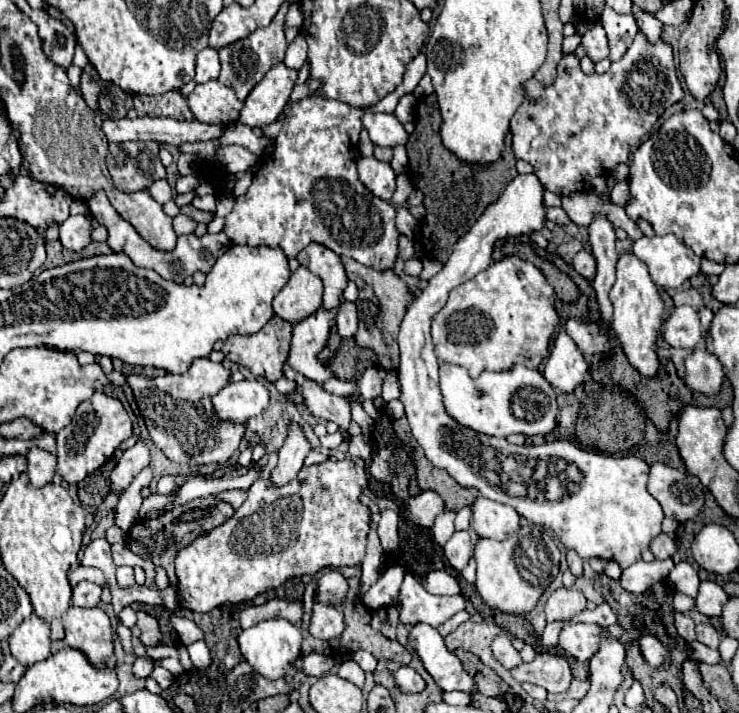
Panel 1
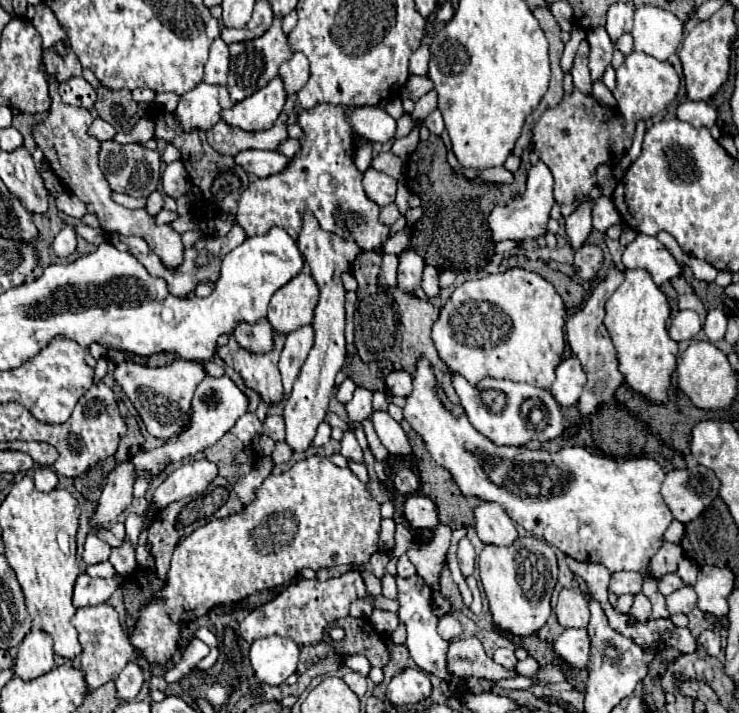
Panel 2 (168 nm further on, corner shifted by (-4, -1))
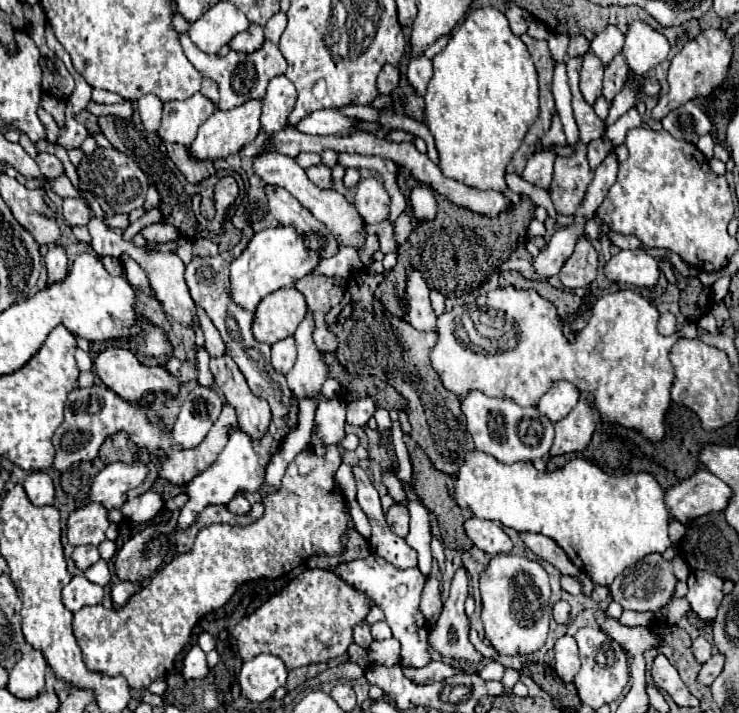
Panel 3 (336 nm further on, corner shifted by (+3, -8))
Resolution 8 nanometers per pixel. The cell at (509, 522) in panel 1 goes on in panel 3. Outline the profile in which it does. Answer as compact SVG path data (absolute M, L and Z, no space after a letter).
M472 517L472 519L468 519L464 523L464 529L466 529L466 535L472 539L472 543L478 549L482 549L482 551L486 551L490 555L510 553L512 551L510 537L494 521L486 521L486 519Z

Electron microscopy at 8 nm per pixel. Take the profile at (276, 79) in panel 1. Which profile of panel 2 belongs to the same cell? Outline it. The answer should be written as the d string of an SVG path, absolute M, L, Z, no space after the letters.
M277 76L263 90L257 90L233 108L223 110L223 120L247 132L269 130L275 124L275 118L279 118L285 100L287 92L283 80Z

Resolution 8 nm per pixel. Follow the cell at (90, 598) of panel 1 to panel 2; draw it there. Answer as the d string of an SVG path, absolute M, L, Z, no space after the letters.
M81 574L75 582L75 594L73 594L73 606L85 608L85 606L97 606L109 600L109 596L123 586L123 578L91 578L87 574Z

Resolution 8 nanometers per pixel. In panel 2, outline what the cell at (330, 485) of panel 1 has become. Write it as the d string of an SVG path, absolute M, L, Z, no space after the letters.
M315 454L301 462L295 462L287 472L269 474L257 490L255 500L245 506L243 512L209 522L197 528L187 538L183 538L183 542L179 542L173 554L167 586L159 592L155 602L147 604L141 610L133 636L123 632L117 612L107 604L77 610L77 614L71 618L71 624L75 626L79 634L79 644L83 648L79 656L79 668L85 672L89 690L95 690L109 680L115 680L119 672L127 666L127 662L135 660L137 656L143 656L147 662L165 664L167 658L173 656L173 652L177 650L179 620L195 620L207 614L213 606L245 600L259 590L271 590L283 584L287 586L305 568L317 572L321 568L347 564L351 566L351 570L361 574L365 590L371 598L381 596L381 580L375 578L371 570L367 570L367 558L371 558L371 554L375 554L375 548L379 548L379 526L379 504L371 496L367 486L349 468L335 466L327 456Z

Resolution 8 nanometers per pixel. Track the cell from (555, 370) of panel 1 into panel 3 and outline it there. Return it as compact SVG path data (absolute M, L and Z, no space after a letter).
M556 381L548 389L548 393L540 399L538 409L552 423L556 423L556 421L564 419L576 407L578 399L580 399L580 393L578 393L578 389L572 383L568 383L568 381Z

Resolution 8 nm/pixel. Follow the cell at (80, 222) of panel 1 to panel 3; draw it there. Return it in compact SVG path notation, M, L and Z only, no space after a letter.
M52 245L44 261L46 261L46 271L48 271L48 285L54 285L56 281L62 281L68 275L68 259L62 247Z

